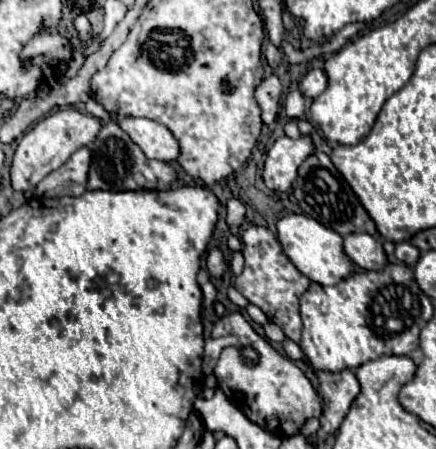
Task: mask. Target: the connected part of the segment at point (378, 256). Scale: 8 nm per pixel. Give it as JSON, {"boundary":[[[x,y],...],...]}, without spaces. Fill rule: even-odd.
{"boundary":[[[348,233],[342,241],[346,257],[366,271],[378,271],[388,263],[382,243],[368,233]]]}

